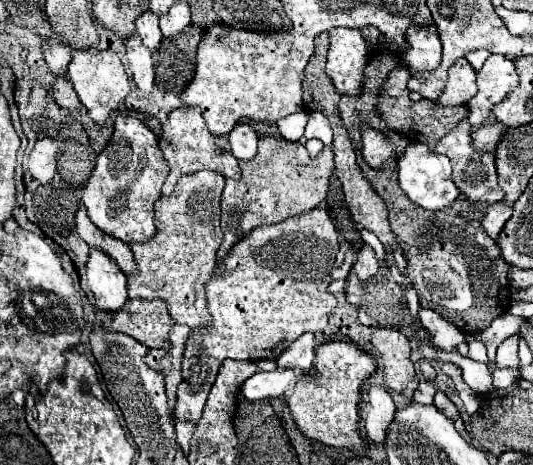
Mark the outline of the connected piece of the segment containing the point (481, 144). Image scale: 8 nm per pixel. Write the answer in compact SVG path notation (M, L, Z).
M495 122L495 124L483 124L479 128L475 128L471 132L471 138L473 138L473 148L479 152L479 154L491 154L495 156L497 154L497 146L499 142L503 140L507 132L507 126L501 124L501 122Z

